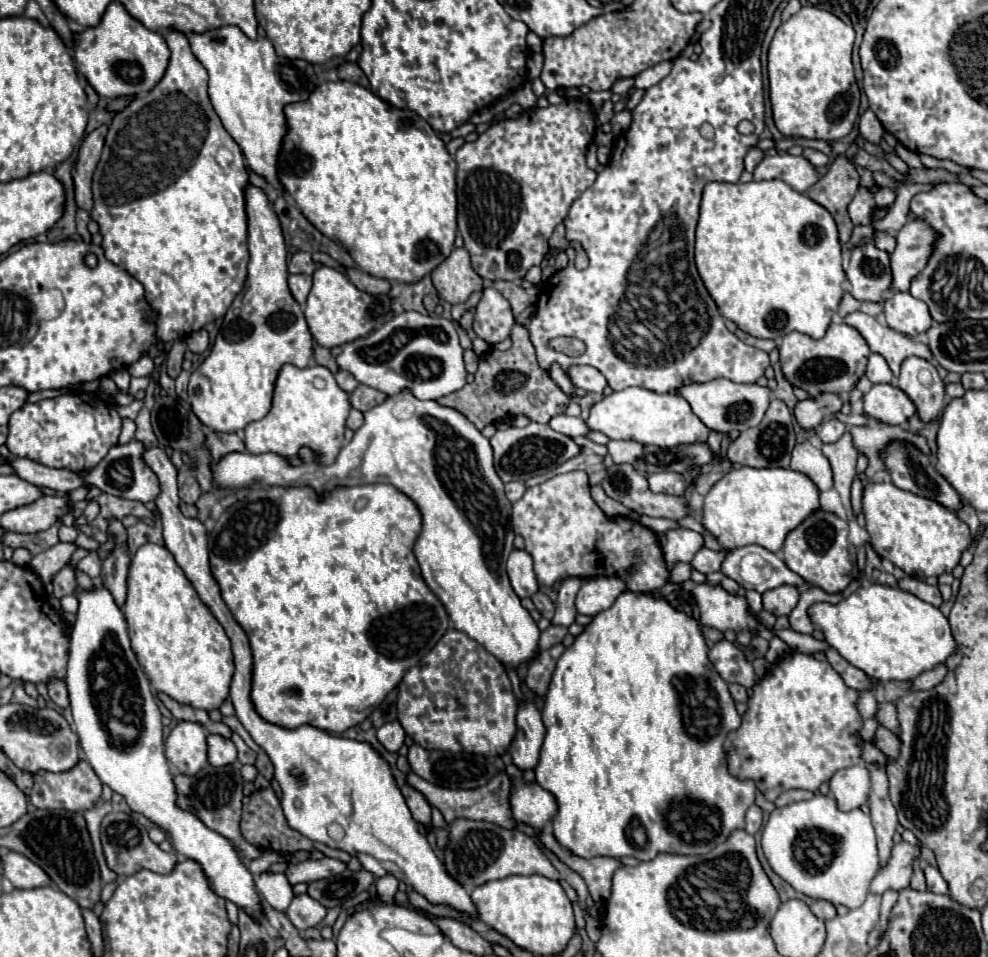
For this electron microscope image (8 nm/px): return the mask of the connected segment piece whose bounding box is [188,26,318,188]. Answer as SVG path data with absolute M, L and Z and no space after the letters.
M220 26L214 30L208 30L204 34L188 34L190 46L198 62L208 70L208 94L212 100L212 106L216 114L220 116L224 128L228 134L234 138L234 142L242 148L244 158L252 166L254 172L264 176L270 184L280 188L280 182L276 178L276 160L278 152L282 146L282 136L286 134L286 116L284 116L284 106L290 102L306 100L314 86L318 84L318 72L310 62L304 60L288 60L280 58L274 52L274 46L268 38L258 36L256 40L250 40L238 26Z

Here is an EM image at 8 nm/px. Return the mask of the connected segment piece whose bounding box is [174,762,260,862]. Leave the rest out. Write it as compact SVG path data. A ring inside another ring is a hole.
M234 762L224 768L216 766L206 766L202 772L196 776L182 776L178 774L174 778L176 790L178 790L178 806L198 814L198 818L224 838L232 840L232 844L246 856L246 860L254 860L260 856L260 848L246 842L240 834L240 810L242 810L242 776L240 776L240 762Z

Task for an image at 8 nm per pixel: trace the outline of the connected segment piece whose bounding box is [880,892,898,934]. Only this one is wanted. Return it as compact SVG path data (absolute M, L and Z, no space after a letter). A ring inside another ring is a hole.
M886 892L882 896L882 914L880 914L880 934L884 934L888 930L888 918L890 918L890 910L894 906L894 902L898 900L898 892Z

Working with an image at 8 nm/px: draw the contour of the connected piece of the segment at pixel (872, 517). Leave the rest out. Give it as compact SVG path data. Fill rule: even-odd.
M866 482L862 510L866 530L878 556L888 558L894 566L912 576L918 574L920 578L928 578L952 572L958 566L962 552L972 542L970 528L956 516L956 512L946 510L946 506L930 498L900 490L892 482Z

